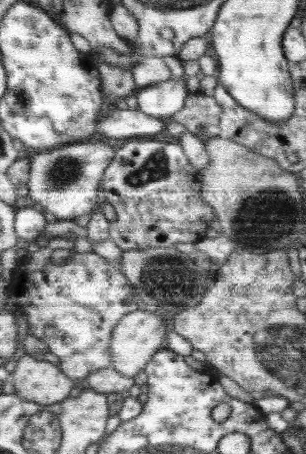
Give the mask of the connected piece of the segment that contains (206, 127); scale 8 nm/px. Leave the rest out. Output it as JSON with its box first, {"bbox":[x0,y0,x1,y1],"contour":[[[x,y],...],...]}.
{"bbox":[169,93,222,142],"contour":[[[204,93],[191,94],[186,98],[184,107],[169,119],[181,123],[198,139],[207,142],[220,133],[219,119],[222,107],[216,103],[214,96]]]}

